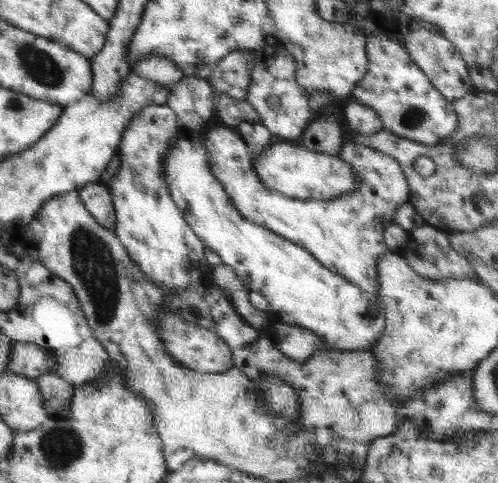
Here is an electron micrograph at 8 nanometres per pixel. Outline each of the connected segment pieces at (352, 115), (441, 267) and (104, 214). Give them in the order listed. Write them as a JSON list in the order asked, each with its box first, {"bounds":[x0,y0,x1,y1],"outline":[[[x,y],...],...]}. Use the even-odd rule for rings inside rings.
[{"bounds":[341,100,383,136],"outline":[[[346,100],[343,102],[341,111],[344,114],[344,122],[347,122],[353,134],[370,136],[383,129],[382,120],[378,118],[378,114],[372,108],[364,106],[362,102]]]},{"bounds":[403,225,480,279],"outline":[[[420,225],[408,232],[407,243],[403,256],[424,279],[480,279],[468,260],[452,249],[444,231]]]},{"bounds":[78,181,116,231],"outline":[[[101,181],[88,183],[78,190],[78,195],[92,217],[104,228],[114,231],[116,215],[114,215],[114,204],[107,186]]]}]

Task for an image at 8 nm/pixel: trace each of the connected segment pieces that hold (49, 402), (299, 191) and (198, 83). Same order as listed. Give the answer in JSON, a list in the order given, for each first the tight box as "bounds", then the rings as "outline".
[{"bounds":[34,372,74,417],"outline":[[[55,372],[42,374],[34,380],[40,391],[44,410],[50,417],[60,412],[60,408],[64,410],[68,402],[71,403],[74,386],[60,378]]]},{"bounds":[252,139,358,200],"outline":[[[277,139],[264,154],[252,158],[252,167],[258,178],[270,190],[278,191],[289,198],[333,200],[356,188],[358,177],[342,157],[308,150],[287,140]]]},{"bounds":[168,74,215,130],"outline":[[[186,74],[180,81],[168,85],[170,95],[168,95],[168,105],[177,116],[177,120],[184,127],[190,130],[202,130],[204,124],[212,118],[215,111],[215,93],[206,79]]]}]

